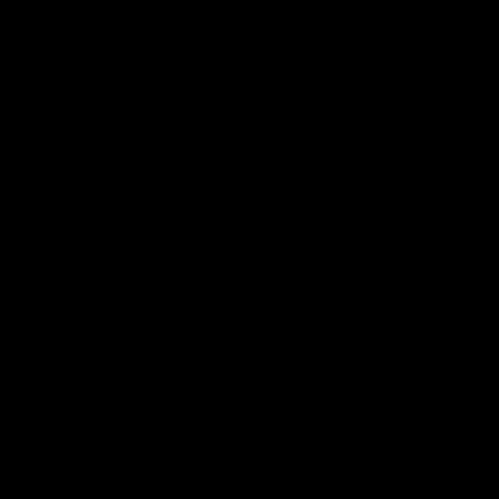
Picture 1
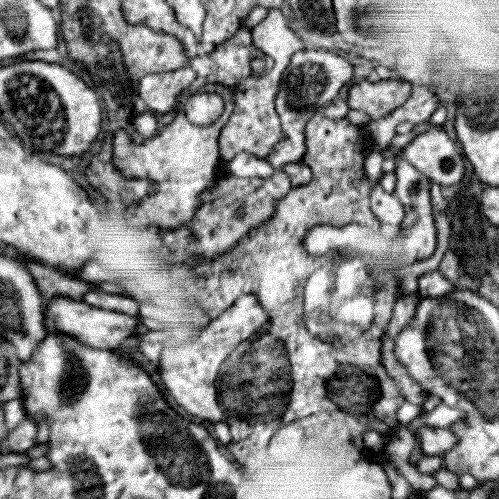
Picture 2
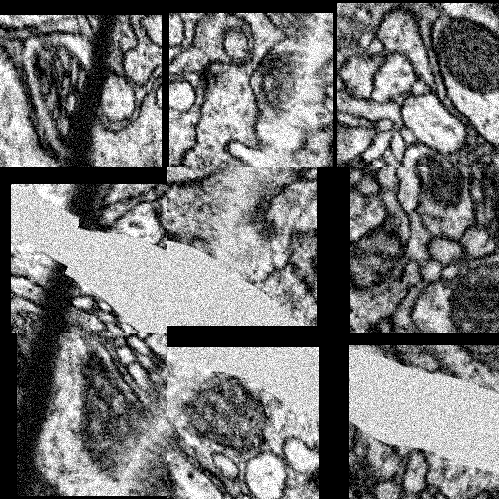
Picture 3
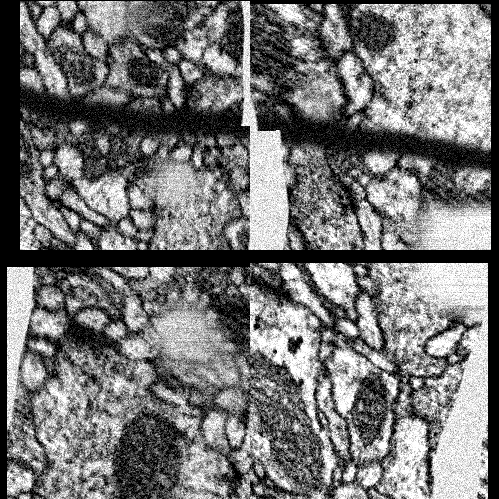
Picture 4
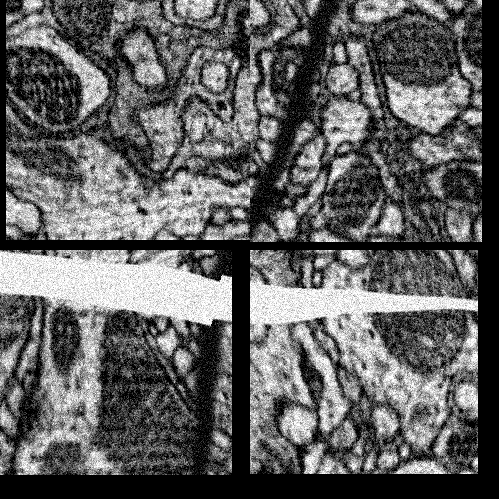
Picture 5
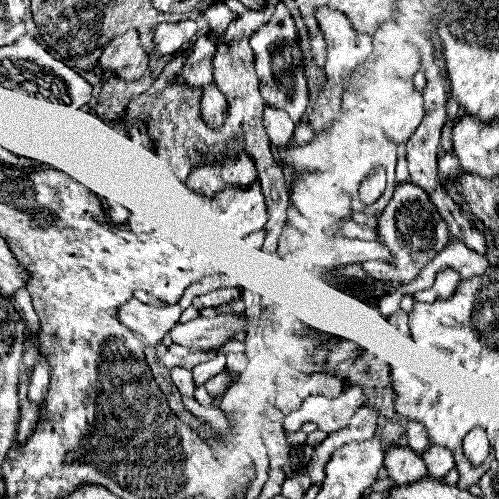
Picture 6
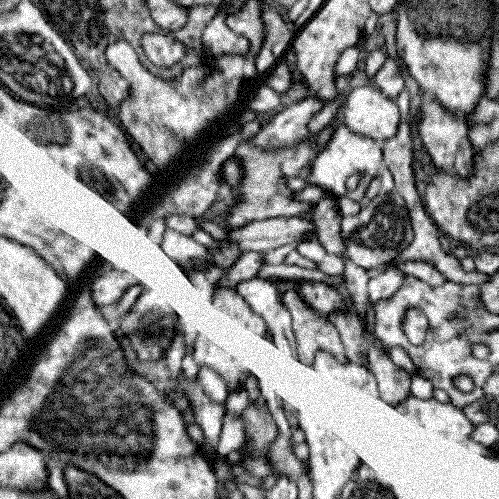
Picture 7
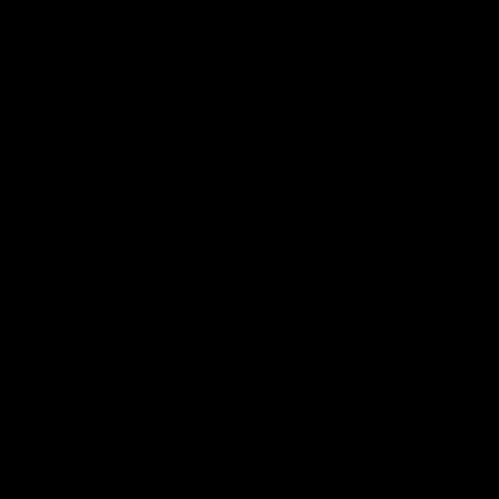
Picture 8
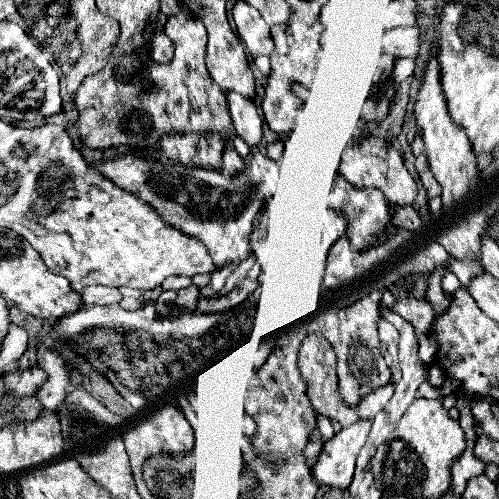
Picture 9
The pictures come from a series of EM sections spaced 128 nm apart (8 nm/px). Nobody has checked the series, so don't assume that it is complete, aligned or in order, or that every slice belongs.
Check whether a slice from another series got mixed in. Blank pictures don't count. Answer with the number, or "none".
4

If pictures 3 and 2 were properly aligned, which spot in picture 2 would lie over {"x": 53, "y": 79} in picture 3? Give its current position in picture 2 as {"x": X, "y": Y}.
{"x": 17, "y": 88}

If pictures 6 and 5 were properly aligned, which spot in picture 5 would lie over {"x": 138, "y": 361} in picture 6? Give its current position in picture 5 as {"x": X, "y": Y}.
{"x": 137, "y": 338}

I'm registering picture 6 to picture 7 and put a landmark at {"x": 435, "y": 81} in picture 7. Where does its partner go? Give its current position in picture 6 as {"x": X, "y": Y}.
{"x": 465, "y": 70}

